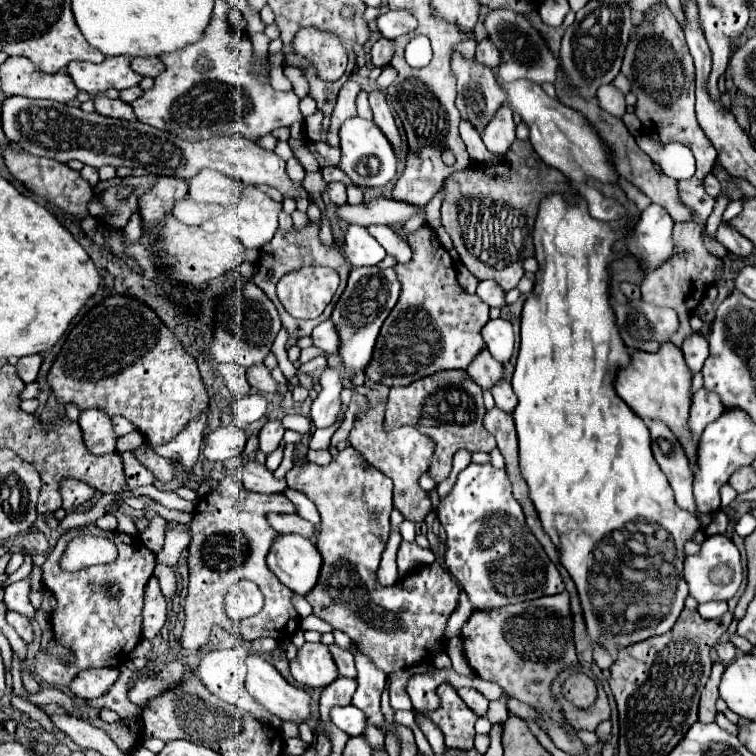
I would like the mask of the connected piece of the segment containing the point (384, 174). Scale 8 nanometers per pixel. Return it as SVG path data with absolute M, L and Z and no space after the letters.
M358 116L346 120L340 128L340 150L342 150L342 160L338 166L360 188L362 186L384 186L396 174L396 154L390 142L386 140L386 136L382 134L382 130L374 122L362 120Z

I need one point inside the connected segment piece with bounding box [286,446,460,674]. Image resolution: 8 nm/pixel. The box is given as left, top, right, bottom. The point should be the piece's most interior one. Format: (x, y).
(395, 627)

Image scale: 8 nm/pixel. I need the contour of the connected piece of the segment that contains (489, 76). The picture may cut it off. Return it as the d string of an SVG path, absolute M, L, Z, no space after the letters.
M458 52L452 56L452 70L458 78L456 108L460 116L474 128L486 128L498 108L506 106L506 92L502 92L490 68L464 60Z

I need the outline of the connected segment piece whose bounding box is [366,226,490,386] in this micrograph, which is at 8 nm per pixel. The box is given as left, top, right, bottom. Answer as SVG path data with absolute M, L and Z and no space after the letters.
M422 226L408 238L414 258L408 264L394 268L402 284L402 296L386 318L366 368L366 376L372 382L384 382L386 386L406 386L438 370L466 370L474 356L484 348L480 332L490 320L490 308L478 296L466 294L458 286L454 262L432 228Z

